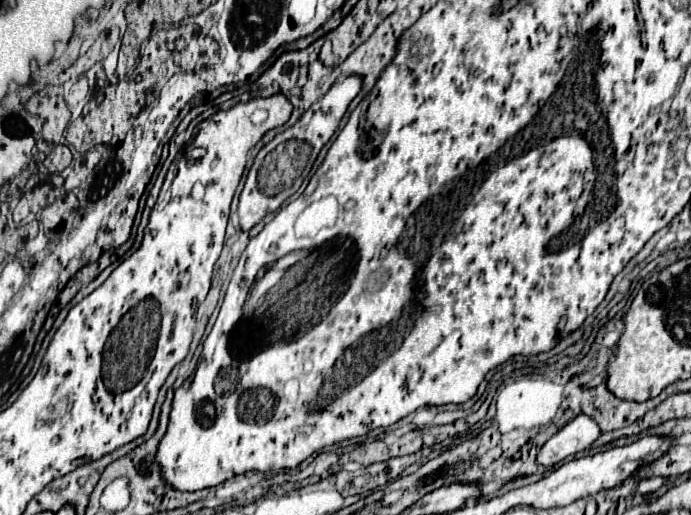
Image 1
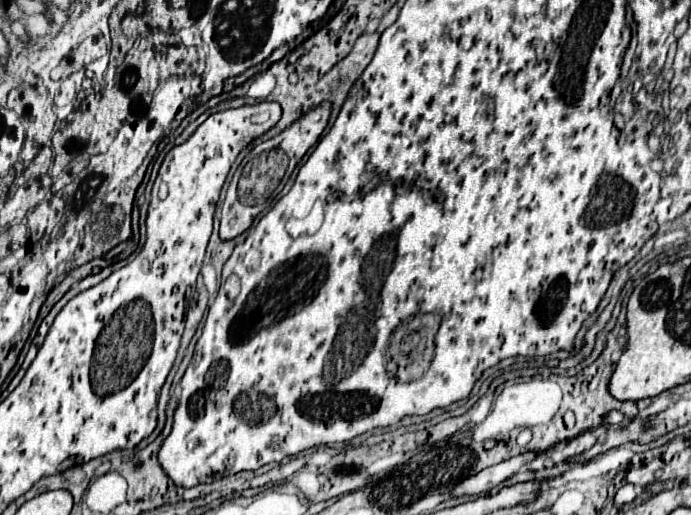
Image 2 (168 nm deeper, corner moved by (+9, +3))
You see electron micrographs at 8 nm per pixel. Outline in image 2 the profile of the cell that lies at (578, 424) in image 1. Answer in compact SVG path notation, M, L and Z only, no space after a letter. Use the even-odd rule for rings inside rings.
M591 430L579 434L577 438L573 438L573 440L569 440L569 442L565 444L565 460L571 460L573 456L583 454L583 452L589 450L593 444L595 444L595 434L593 434Z

